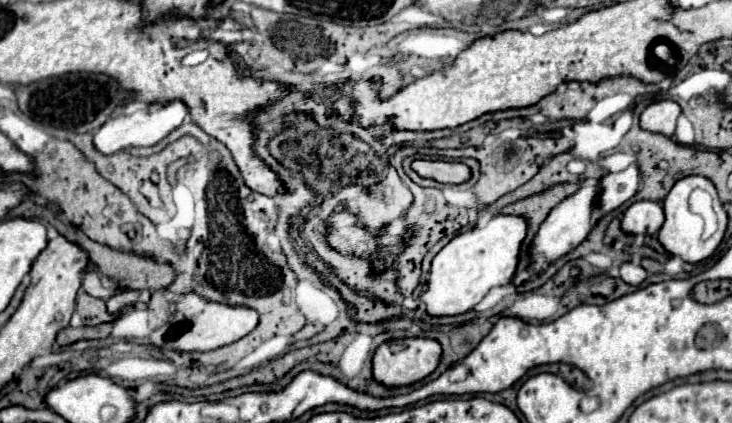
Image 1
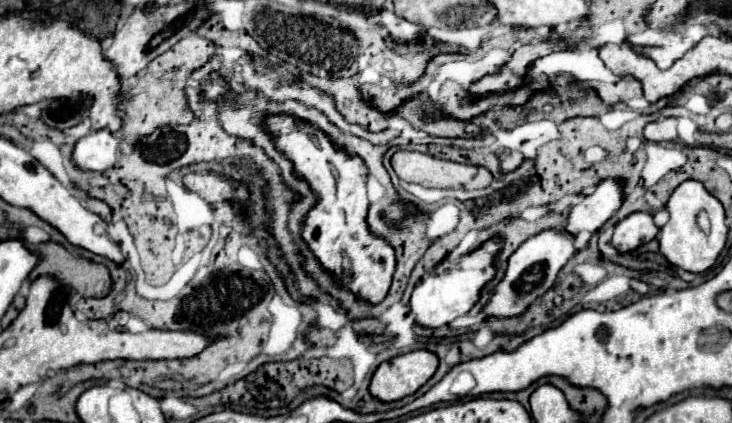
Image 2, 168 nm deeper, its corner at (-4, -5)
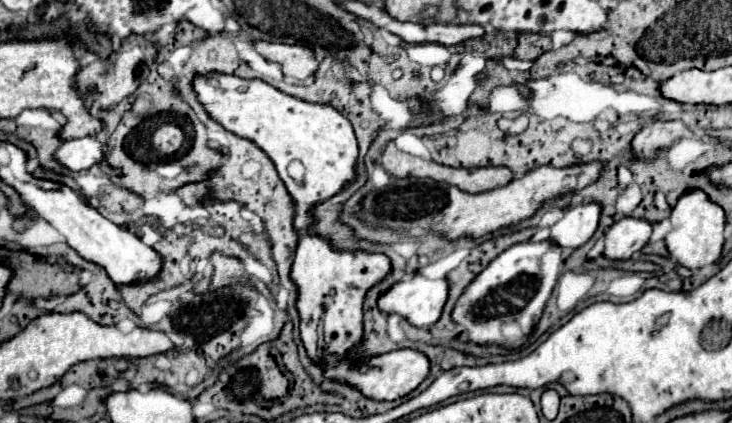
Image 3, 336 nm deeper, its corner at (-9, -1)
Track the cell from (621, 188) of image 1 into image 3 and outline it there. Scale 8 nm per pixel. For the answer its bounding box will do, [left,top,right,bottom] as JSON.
[551,203,601,249]

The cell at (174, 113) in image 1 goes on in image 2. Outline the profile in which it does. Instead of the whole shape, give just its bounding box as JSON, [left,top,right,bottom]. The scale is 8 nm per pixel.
[72,129,122,171]

